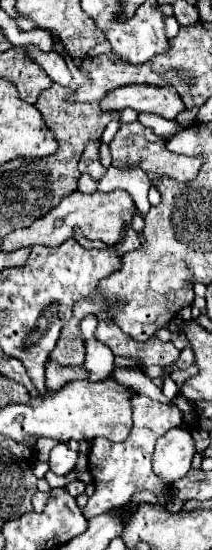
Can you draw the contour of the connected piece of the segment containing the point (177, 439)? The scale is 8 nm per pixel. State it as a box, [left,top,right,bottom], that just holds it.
[153,427,195,483]

